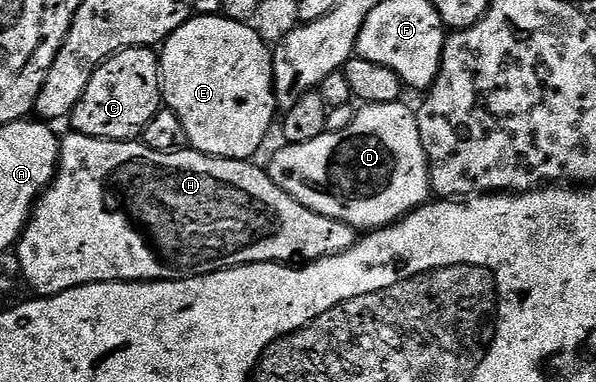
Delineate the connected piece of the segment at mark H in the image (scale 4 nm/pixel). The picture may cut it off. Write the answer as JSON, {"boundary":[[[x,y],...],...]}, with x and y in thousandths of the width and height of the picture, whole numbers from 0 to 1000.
{"boundary":[[[112,348],[99,377],[99,442],[92,471],[79,487],[77,500],[59,524],[52,547],[52,571],[45,576],[45,597],[32,620],[32,699],[39,707],[39,730],[54,751],[65,777],[99,772],[124,751],[141,751],[151,741],[238,741],[242,736],[272,736],[275,730],[322,730],[339,720],[354,720],[361,709],[378,709],[383,699],[411,699],[418,688],[473,688],[487,691],[488,678],[527,683],[554,668],[570,668],[574,657],[599,634],[597,597],[582,584],[565,579],[559,568],[534,563],[525,547],[505,537],[478,495],[471,495],[456,474],[453,455],[426,424],[411,416],[372,416],[362,406],[346,406],[326,390],[263,401],[263,390],[250,390],[237,369],[218,364],[158,364],[148,353]]]}

